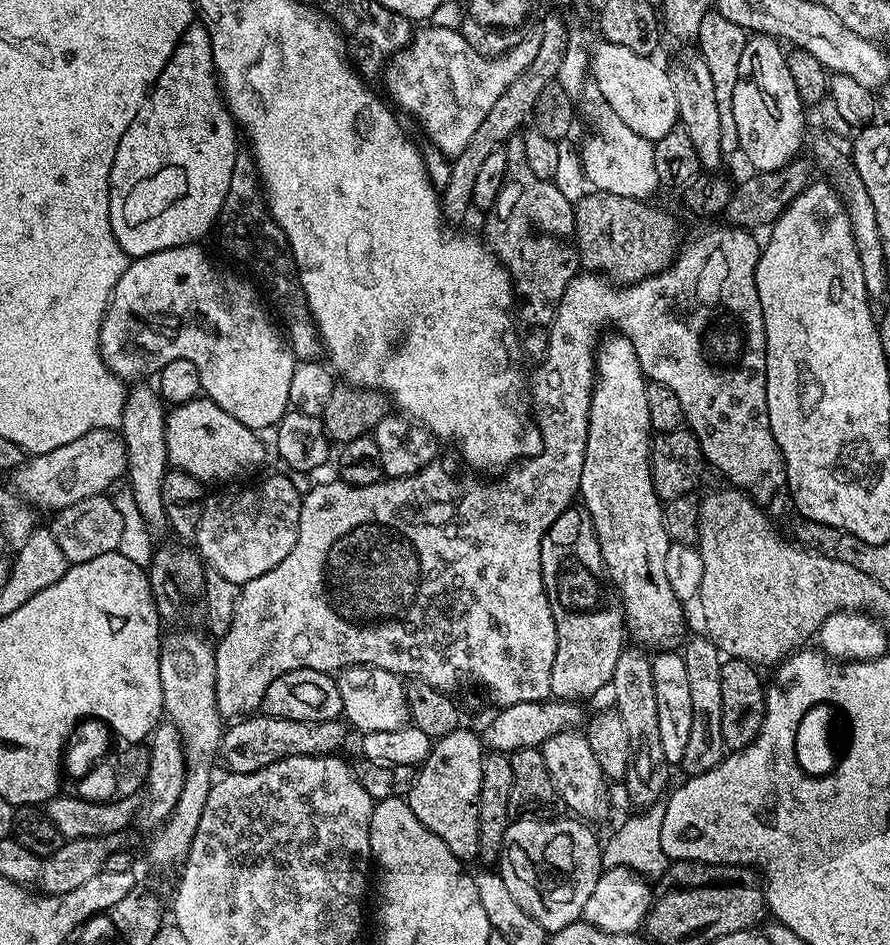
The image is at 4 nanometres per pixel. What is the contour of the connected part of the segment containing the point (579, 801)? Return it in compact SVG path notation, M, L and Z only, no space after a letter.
M561 730L544 741L542 751L546 762L546 770L550 770L550 778L554 782L554 790L558 790L565 809L573 817L579 818L584 822L602 819L608 812L608 792L604 789L606 778L598 766L598 758L594 758L594 750L590 750L587 735L581 734L576 730Z

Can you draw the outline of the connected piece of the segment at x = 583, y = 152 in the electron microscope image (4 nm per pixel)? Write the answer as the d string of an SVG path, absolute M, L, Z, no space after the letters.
M588 82L583 85L578 97L578 112L584 115L584 124L588 127L588 137L579 149L581 166L585 178L595 191L606 194L618 194L622 198L634 198L647 201L656 188L661 187L658 170L654 170L654 143L634 134L614 110L602 98L598 86Z

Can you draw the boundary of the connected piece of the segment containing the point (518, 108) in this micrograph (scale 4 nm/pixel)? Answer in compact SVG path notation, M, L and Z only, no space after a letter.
M556 16L546 17L544 25L539 25L538 30L542 34L538 55L532 59L530 66L526 66L526 70L522 70L522 74L518 74L518 78L514 78L514 82L510 82L510 86L506 86L506 91L498 98L498 102L494 102L490 114L486 114L486 119L478 125L478 131L470 137L466 150L462 150L462 154L458 154L452 160L450 182L446 182L440 196L440 207L444 210L445 221L456 222L452 220L460 220L468 211L473 211L474 182L478 178L485 158L493 150L504 148L507 140L517 135L525 127L524 123L527 125L531 121L534 102L538 102L538 94L555 81L558 66L562 66L570 32L569 29L564 29L563 22Z

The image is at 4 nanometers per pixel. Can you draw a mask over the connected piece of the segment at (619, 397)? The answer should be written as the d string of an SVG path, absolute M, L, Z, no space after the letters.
M611 335L599 341L594 353L596 371L592 382L579 499L583 507L588 509L594 522L604 565L608 568L611 583L623 603L627 635L631 639L633 636L636 639L633 641L645 649L668 650L675 645L672 643L676 639L679 641L685 635L685 605L670 590L670 582L666 579L666 550L670 541L664 525L664 504L654 490L650 474L653 433L650 426L650 410L646 407L648 384L638 362L638 354L634 354L634 346L624 336Z

